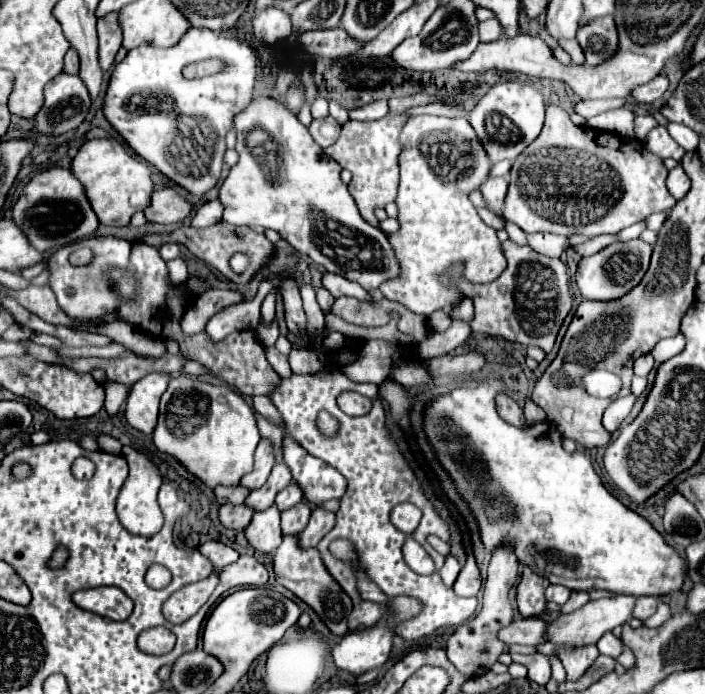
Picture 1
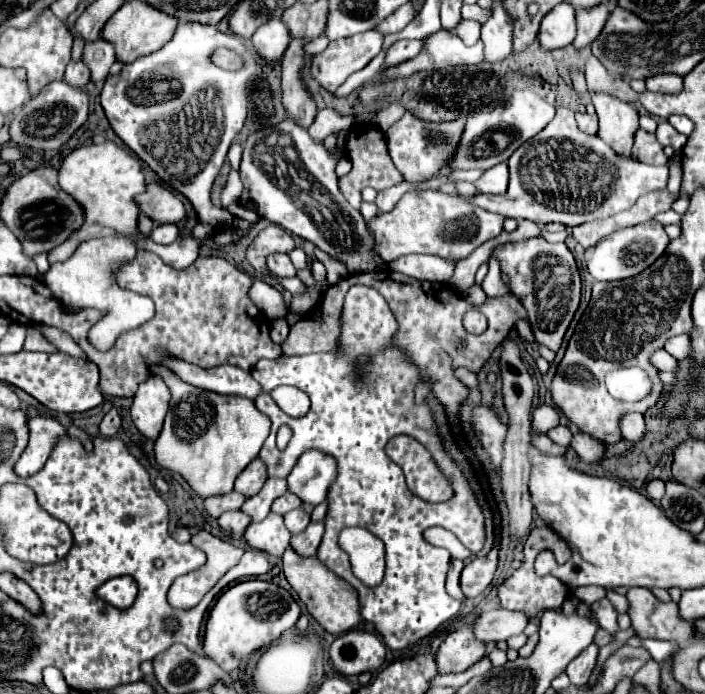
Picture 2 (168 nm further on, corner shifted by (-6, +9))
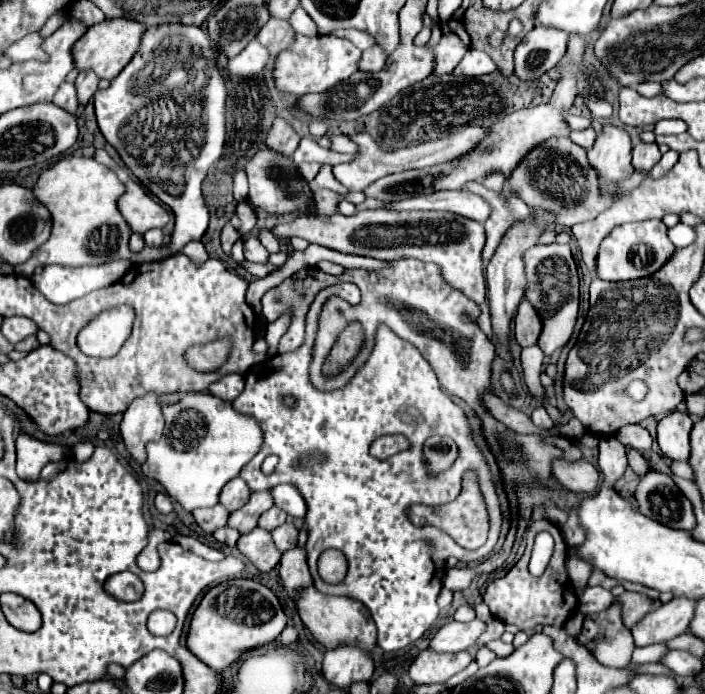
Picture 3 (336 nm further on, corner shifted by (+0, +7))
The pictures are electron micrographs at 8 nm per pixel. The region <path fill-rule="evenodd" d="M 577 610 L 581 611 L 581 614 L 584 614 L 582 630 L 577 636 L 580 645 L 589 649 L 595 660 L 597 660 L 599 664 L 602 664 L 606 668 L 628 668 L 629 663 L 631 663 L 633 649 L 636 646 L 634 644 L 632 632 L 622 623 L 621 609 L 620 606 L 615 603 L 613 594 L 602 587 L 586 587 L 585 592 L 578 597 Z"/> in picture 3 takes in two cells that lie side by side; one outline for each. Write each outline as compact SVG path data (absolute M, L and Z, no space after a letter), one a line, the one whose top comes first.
M586 587L585 592L578 597L577 610L584 616L590 616L603 611L610 606L610 603L615 603L610 591L602 587Z
M610 603L598 614L584 616L577 639L606 668L628 668L636 647L632 632L622 623L621 609L616 603Z

